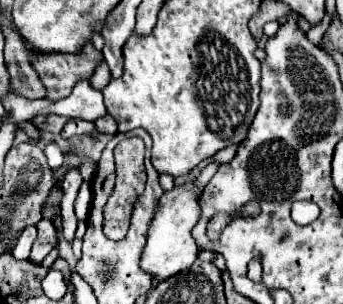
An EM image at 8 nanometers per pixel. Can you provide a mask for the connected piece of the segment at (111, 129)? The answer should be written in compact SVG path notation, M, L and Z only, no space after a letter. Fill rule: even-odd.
M104 116L104 118L96 120L94 124L96 124L96 130L102 132L102 134L116 134L118 132L118 126L110 116Z

